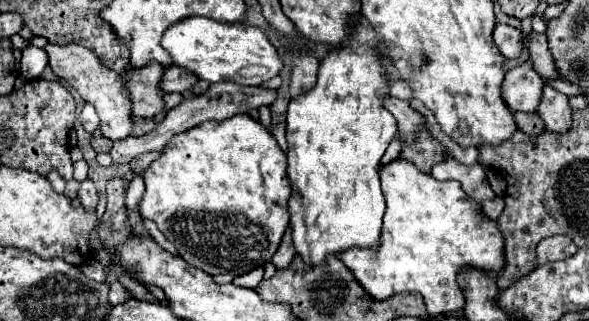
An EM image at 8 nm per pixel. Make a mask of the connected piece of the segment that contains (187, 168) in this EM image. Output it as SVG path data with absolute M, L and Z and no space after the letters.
M249 115L227 121L205 121L169 141L163 155L143 173L145 195L139 203L141 217L157 223L161 233L177 247L179 255L209 275L245 275L263 267L275 255L289 225L287 199L291 195L287 179L287 155L275 137Z

